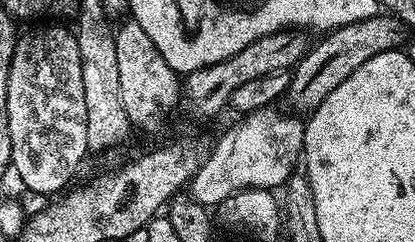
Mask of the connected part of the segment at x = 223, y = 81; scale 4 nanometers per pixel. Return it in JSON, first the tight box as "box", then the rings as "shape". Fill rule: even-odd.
{"box":[183,31,311,117],"shape":[[[282,31],[272,33],[263,39],[255,39],[243,51],[231,55],[231,59],[223,59],[214,65],[208,65],[202,69],[196,69],[194,73],[186,73],[183,77],[183,101],[189,104],[193,113],[201,117],[213,117],[222,108],[228,106],[235,87],[242,83],[248,83],[251,79],[260,79],[262,75],[272,73],[283,73],[292,70],[297,62],[305,56],[310,48],[311,41],[308,41],[301,33],[294,31]]]}

